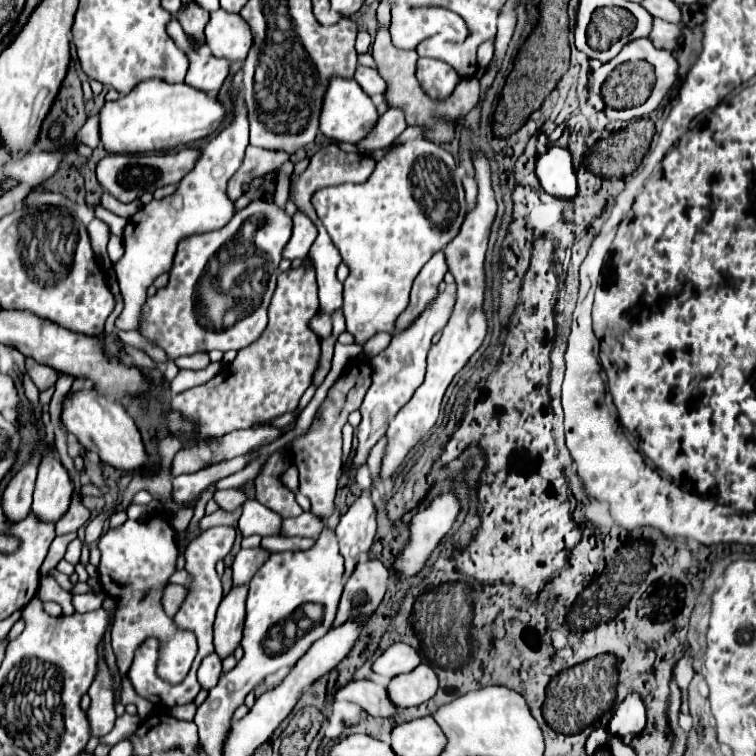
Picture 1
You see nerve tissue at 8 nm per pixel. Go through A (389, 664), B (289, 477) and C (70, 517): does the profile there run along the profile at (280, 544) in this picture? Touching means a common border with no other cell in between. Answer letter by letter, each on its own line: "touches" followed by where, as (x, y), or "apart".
A: apart
B: apart
C: apart

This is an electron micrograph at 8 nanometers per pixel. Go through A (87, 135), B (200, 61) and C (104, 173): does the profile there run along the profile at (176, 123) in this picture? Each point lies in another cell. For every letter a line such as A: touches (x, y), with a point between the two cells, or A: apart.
A: touches (99, 130)
B: touches (199, 89)
C: touches (150, 152)

